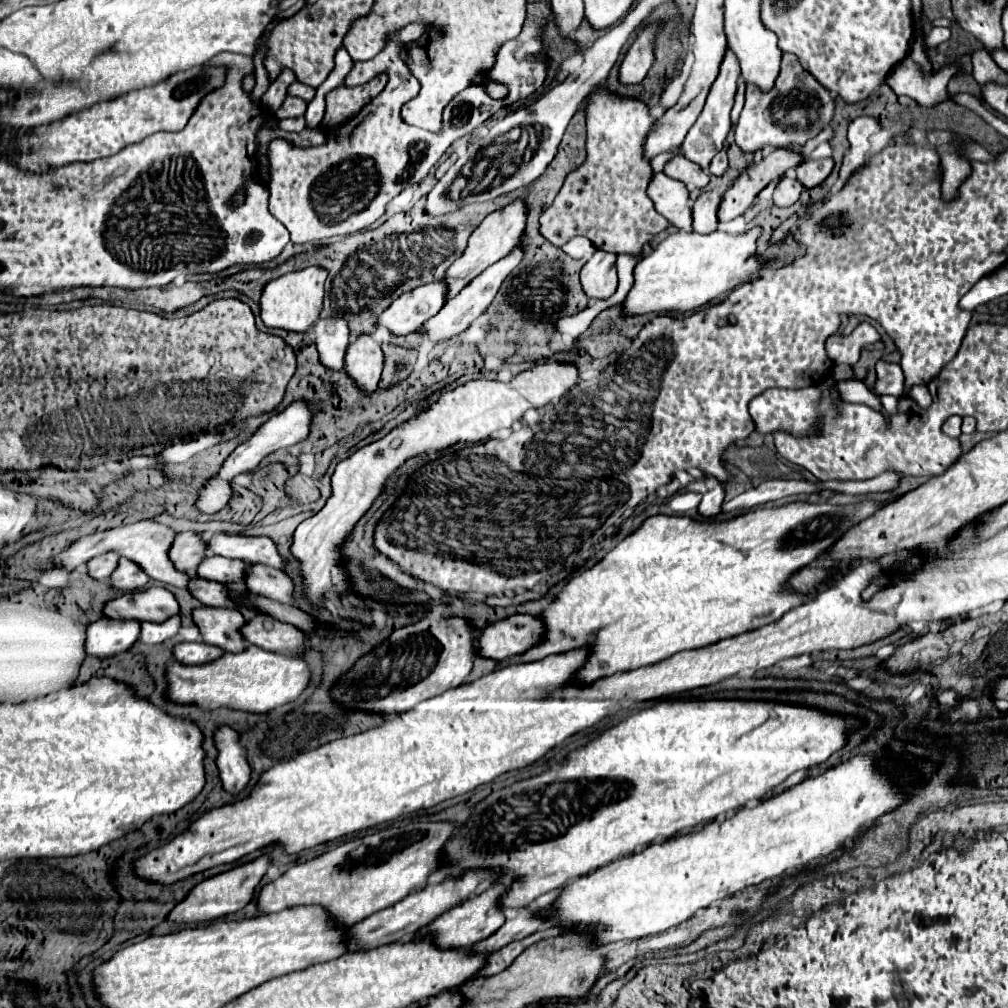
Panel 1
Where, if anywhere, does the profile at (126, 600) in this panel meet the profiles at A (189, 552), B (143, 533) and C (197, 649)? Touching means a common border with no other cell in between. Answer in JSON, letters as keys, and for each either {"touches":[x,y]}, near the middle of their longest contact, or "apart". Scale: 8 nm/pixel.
{"A":"apart","B":{"touches":[160,584]},"C":"apart"}

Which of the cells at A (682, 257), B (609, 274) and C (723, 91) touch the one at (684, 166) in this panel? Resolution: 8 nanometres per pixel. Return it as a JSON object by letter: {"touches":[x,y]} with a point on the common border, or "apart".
{"A":"apart","B":"apart","C":{"touches":[693,162]}}

